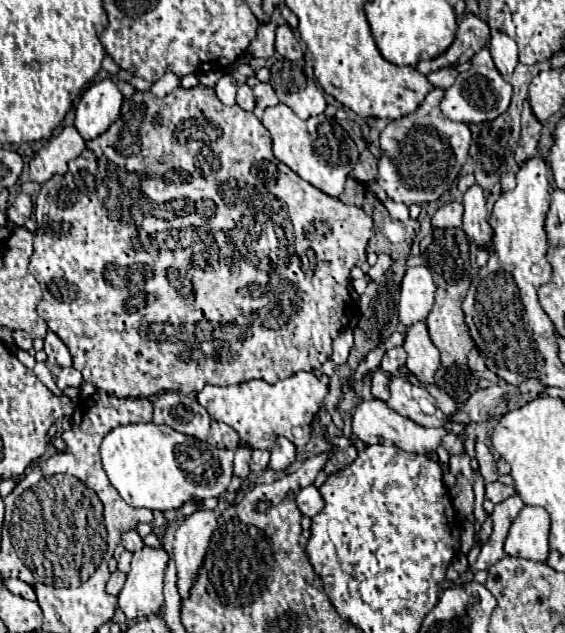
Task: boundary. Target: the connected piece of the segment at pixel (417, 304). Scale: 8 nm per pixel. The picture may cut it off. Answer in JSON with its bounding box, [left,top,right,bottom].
[400,265,436,325]

